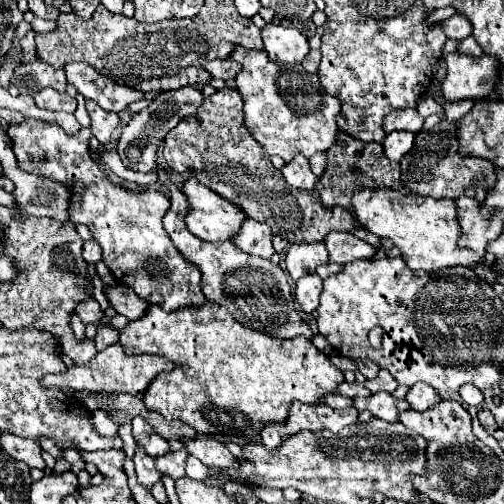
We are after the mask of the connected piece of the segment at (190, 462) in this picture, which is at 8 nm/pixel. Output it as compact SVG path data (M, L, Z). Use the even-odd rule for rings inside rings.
M189 457L187 459L187 477L195 479L195 481L197 479L199 481L207 481L207 479L213 479L213 475L215 475L215 471L205 467L197 457Z

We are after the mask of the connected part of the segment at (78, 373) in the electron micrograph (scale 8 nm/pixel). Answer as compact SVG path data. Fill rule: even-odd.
M115 343L115 345L109 345L105 351L99 351L89 363L73 365L61 375L47 375L41 383L47 387L69 387L73 391L87 389L87 391L107 393L107 395L127 393L127 395L143 399L149 383L159 373L171 371L171 369L173 369L173 363L165 357L159 357L159 355L125 355L123 347L119 343Z

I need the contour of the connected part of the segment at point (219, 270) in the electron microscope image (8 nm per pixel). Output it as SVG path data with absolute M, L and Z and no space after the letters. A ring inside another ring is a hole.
M157 165L157 175L159 175L159 183L163 183L169 189L169 201L171 201L171 209L165 215L163 225L171 241L175 243L175 247L181 251L181 255L201 269L203 273L201 287L203 287L203 295L207 297L207 301L223 305L241 325L255 329L259 333L279 337L279 339L291 339L297 335L311 339L313 331L309 329L309 325L303 321L303 317L295 309L293 283L289 281L287 273L279 265L273 265L267 259L249 255L241 251L239 247L235 247L233 243L227 243L227 241L205 243L193 237L193 233L187 231L185 227L185 211L189 211L185 193L169 179L167 171L161 169L159 165Z

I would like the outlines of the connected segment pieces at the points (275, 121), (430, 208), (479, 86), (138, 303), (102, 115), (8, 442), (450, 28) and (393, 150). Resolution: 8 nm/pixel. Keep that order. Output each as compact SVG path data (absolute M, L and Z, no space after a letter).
M235 47L231 59L243 63L237 75L237 91L245 103L245 123L269 155L279 155L285 163L289 163L295 153L303 153L309 159L317 151L327 151L337 141L339 127L335 117L341 113L341 101L321 87L317 75L309 75L309 85L295 93L291 83L283 81L289 69L269 61L265 51Z
M363 189L353 195L353 209L367 231L391 239L395 247L401 249L401 257L405 259L411 271L435 273L439 269L457 265L475 269L485 261L473 251L457 245L457 239L461 237L461 227L457 221L455 201L403 195L399 191L389 189Z
M449 53L443 61L447 65L443 95L449 101L477 99L489 95L497 85L497 59L489 55L473 59L469 55Z
M113 283L105 291L105 297L117 309L117 313L125 315L131 321L141 319L145 315L147 307L149 307L147 301L143 301L141 297L137 297L137 293L131 287L125 287L123 283Z
M87 101L87 113L91 117L91 133L99 139L101 145L107 145L119 125L119 115L97 107L97 103L93 101Z
M1 433L1 445L3 445L3 451L7 455L27 463L31 469L33 467L45 469L45 461L41 457L41 445L37 441L21 439L21 437L9 435L9 433Z
M453 15L453 17L449 17L449 19L445 19L443 23L441 23L441 27L443 27L443 31L445 31L445 35L449 37L449 39L465 39L465 37L469 37L471 35L471 23L465 19L465 15Z
M393 131L393 133L389 133L383 141L385 155L391 161L401 161L401 157L413 147L413 139L415 139L415 133L411 133L411 131Z

